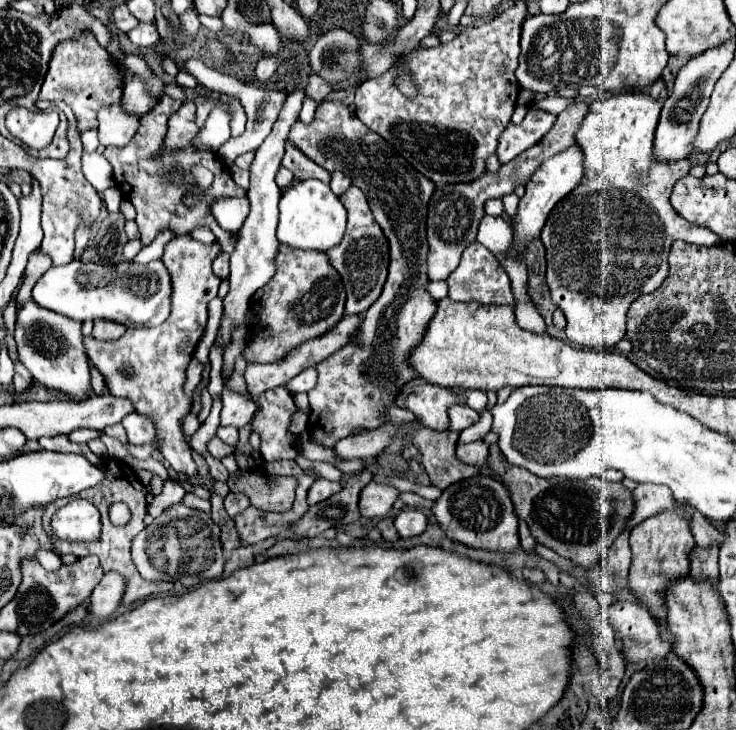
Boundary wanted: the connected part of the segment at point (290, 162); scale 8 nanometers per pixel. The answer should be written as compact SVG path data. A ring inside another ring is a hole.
M286 142L286 154L284 154L284 162L282 162L298 180L306 180L306 178L318 178L322 182L330 182L330 172L322 170L322 166L318 166L316 162L312 162L306 154L302 154L302 150L298 150L296 146L292 146L290 142Z

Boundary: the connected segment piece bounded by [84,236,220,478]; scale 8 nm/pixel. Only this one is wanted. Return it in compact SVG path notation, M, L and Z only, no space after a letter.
M190 236L172 238L162 256L162 262L172 274L174 288L172 312L168 320L156 328L126 330L116 342L96 342L92 336L84 338L86 354L104 376L108 392L118 398L128 398L138 414L154 420L156 438L160 440L164 458L176 474L184 474L188 478L196 478L198 470L182 432L182 418L192 406L192 398L184 392L184 372L198 340L204 334L208 322L208 302L218 294L220 278L212 272L212 260L218 252L218 244L204 246Z

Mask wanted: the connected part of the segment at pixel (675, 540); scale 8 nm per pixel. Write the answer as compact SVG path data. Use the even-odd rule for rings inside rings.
M678 504L678 510L652 516L652 518L644 520L642 524L634 526L634 530L630 534L632 564L630 564L628 588L650 610L650 614L662 624L662 630L666 628L666 608L664 608L666 590L672 582L688 576L688 566L690 566L688 554L694 548L694 536L684 518L686 510L688 510L688 506Z

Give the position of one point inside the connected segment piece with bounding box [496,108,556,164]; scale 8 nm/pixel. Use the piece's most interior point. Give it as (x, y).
(515, 139)

